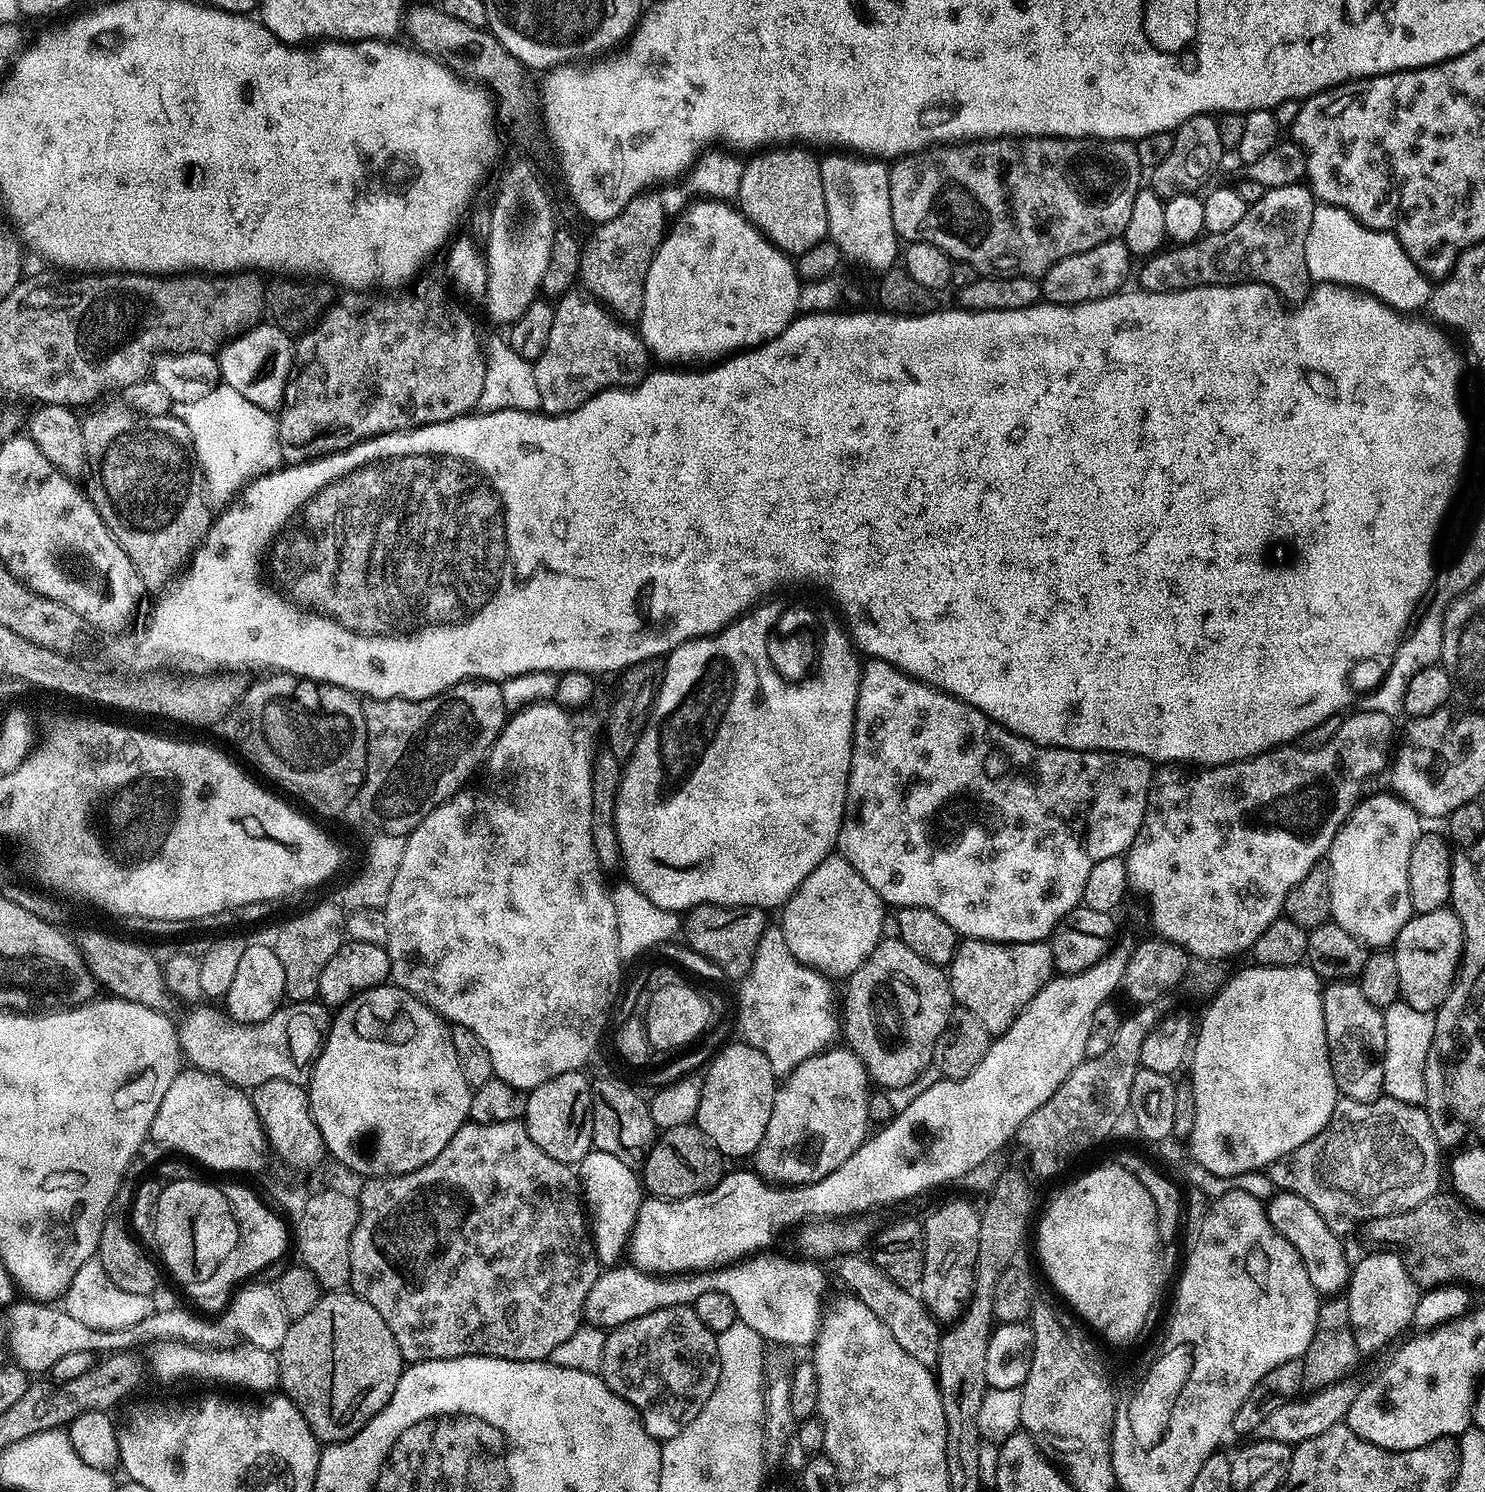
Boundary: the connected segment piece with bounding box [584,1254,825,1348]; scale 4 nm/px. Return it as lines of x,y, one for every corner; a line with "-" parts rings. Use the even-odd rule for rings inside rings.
756,1254
739,1262
727,1266
714,1267
711,1270
697,1272
674,1272
671,1274
657,1274
646,1272
635,1266
614,1266
601,1271
594,1282
593,1289
587,1295
584,1304
584,1320
589,1325
611,1330
630,1322
634,1318
642,1318
642,1314
654,1314
654,1310
673,1308
679,1304
695,1305
702,1294
710,1290
718,1290
718,1294
726,1294
730,1302
734,1302
737,1317
750,1326
750,1330
758,1330
758,1334
765,1342
772,1340
776,1344
789,1344
792,1348
804,1348
815,1345
822,1329
824,1312
824,1272
819,1263
811,1259
795,1260
792,1256
768,1256
772,1254

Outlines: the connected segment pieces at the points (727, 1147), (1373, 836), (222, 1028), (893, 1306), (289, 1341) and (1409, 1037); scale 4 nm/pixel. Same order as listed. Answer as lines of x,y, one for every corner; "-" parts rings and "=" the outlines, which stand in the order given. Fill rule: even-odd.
728,1042
711,1057
703,1073
702,1102
698,1102
694,1121
725,1158
751,1157
756,1153
770,1123
770,1110
774,1110
778,1091
778,1077
766,1054
750,1043
739,1043
=
1381,790
1374,796
1363,797
1344,820
1334,842
1328,847
1326,863
1332,873
1330,882
1331,919
1346,934
1358,938
1361,944
1372,950
1384,950
1395,945
1402,926
1414,914
1409,902
1408,871
1410,850
1422,834
1422,817
1399,796
1388,790
=
200,1002
189,1007
192,1009
181,1020
178,1020
180,1050
183,1059
191,1067
201,1068
204,1072
221,1076
226,1083
242,1089
271,1080
285,1080
298,1085
305,1083
306,1073
311,1069
330,1027
330,1012
323,1003
289,1003
287,1006
281,1006
274,1014
270,1014
270,1018
257,1024
238,1022
232,1019
227,1011
220,1009
219,1012
218,1009
211,1008
208,1004
211,1003
=
843,1254
835,1257
834,1263
841,1282
852,1291
849,1293
866,1306
870,1306
870,1310
874,1310
874,1314
880,1317
880,1321
888,1327
890,1334
894,1334
898,1346
902,1346
906,1354
914,1354
918,1362
929,1366
935,1365
942,1328
939,1328
941,1325
931,1316
921,1297
901,1284
895,1284
867,1255
=
351,1290
321,1295
314,1310
295,1317
278,1355
283,1395
299,1406
312,1433
325,1445
350,1439
378,1415
406,1367
382,1314
=
1397,1002
1383,1009
1386,1026
1386,1054
1384,1055
1384,1095
1403,1104
1423,1105
1426,1098
1426,1054
1434,1038
1436,1017
1433,1013
1414,1010

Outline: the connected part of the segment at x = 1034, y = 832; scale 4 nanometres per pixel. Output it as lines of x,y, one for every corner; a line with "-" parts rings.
869,659
869,660
868,660
868,661
867,661
867,663
868,663
868,665
866,665
866,666
865,666
865,665
863,665
863,667
861,667
861,668
860,668
860,685
859,685
859,686
858,686
858,702
857,702
857,703
856,703
856,717
855,717
855,718
854,718
854,734
853,734
853,735
852,735
852,757
851,757
851,758
850,758
850,770
849,770
849,771
848,771
848,788
847,788
847,790
846,790
846,806
845,806
845,807
844,807
844,817
842,817
842,826
841,826
841,827
840,827
840,833
839,833
839,834
838,834
838,838
837,838
837,839
836,839
836,848
837,848
837,849
838,849
838,852
839,852
839,855
841,855
841,856
843,856
843,858
844,858
844,860
845,860
845,861
846,861
846,862
850,862
850,866
854,866
854,870
858,870
858,874
862,874
862,878
866,878
866,882
870,882
870,886
871,886
871,887
872,887
872,888
873,888
873,889
874,889
874,890
875,890
875,891
876,891
876,892
877,892
877,893
878,893
878,895
879,895
879,896
881,896
881,897
882,897
882,898
883,898
883,899
884,899
884,903
885,903
885,905
888,905
888,906
895,906
895,907
896,907
896,908
925,908
925,909
926,909
926,910
934,910
934,914
938,914
938,918
942,918
942,922
946,922
946,926
950,926
950,927
951,927
951,928
953,928
953,930
954,930
954,931
956,931
956,934
957,934
957,937
960,937
960,938
967,938
967,939
969,939
969,940
990,940
990,941
992,941
992,943
993,943
993,944
1025,944
1025,943
1026,943
1026,942
1034,942
1034,941
1035,941
1035,940
1039,940
1039,941
1041,941
1041,942
1044,942
1044,941
1047,941
1047,940
1048,940
1048,939
1049,939
1049,937
1051,937
1051,935
1052,935
1052,932
1053,932
1053,931
1054,931
1054,930
1055,930
1055,929
1056,929
1056,927
1057,927
1057,926
1058,926
1058,922
1059,922
1059,921
1060,921
1060,920
1061,920
1061,919
1062,919
1062,918
1066,918
1066,914
1070,914
1070,910
1074,910
1074,909
1075,909
1075,908
1078,908
1078,907
1081,907
1081,904
1082,904
1082,901
1083,901
1083,898
1084,898
1084,891
1085,891
1085,890
1086,890
1086,877
1088,877
1088,876
1089,876
1089,875
1090,875
1090,869
1092,869
1092,867
1094,867
1094,866
1095,866
1095,865
1096,865
1096,863
1098,863
1098,862
1102,862
1102,858
1114,858
1114,857
1115,857
1115,856
1124,856
1124,855
1125,855
1125,853
1127,853
1127,850
1128,850
1128,848
1129,848
1129,846
1131,846
1131,845
1132,845
1132,843
1133,843
1133,842
1134,842
1134,838
1135,838
1135,837
1136,837
1136,834
1137,834
1137,832
1138,832
1138,830
1139,830
1139,829
1140,829
1140,827
1141,827
1141,826
1142,826
1142,818
1143,818
1143,817
1144,817
1144,815
1145,815
1145,814
1146,814
1146,806
1147,806
1147,805
1148,805
1148,796
1149,796
1149,795
1150,795
1150,793
1151,793
1151,792
1152,792
1152,785
1153,785
1153,783
1154,783
1154,771
1153,771
1153,772
1152,772
1152,768
1153,768
1153,769
1154,769
1154,764
1153,764
1153,761
1151,761
1151,760
1143,760
1143,759
1142,759
1142,757
1141,757
1141,756
1129,756
1129,755
1128,755
1128,753
1127,753
1127,752
1079,752
1079,751
1078,751
1078,750
1070,750
1070,749
1069,749
1069,748
1044,748
1044,747
1043,747
1043,746
1041,746
1041,745
1040,745
1040,744
1032,744
1032,743
1030,743
1030,742
1029,742
1029,741
1028,741
1028,740
1024,740
1024,739
1022,739
1022,738
1021,738
1021,736
1015,736
1015,734
1013,734
1013,732
1007,732
1007,730
1005,730
1005,728
1003,728
1003,726
1002,726
1002,725
1001,725
1001,724
996,724
996,723
994,723
994,722
993,722
993,720
992,720
992,719
990,719
990,717
989,717
989,716
987,716
987,715
986,715
986,714
982,714
982,713
981,713
981,712
980,712
980,711
978,711
978,710
977,710
977,709
976,709
976,708
975,708
975,707
974,707
974,706
970,706
970,705
969,705
969,704
967,704
967,703
966,703
966,702
962,702
962,701
961,701
961,700
960,700
960,699
959,699
959,698
958,698
958,697
957,697
957,696
949,696
949,695
948,695
948,693
946,693
946,692
941,692
941,691
940,691
940,689
939,689
939,688
934,688
934,687
932,687
932,685
930,685
930,684
926,684
926,683
924,683
924,681
923,681
923,680
916,680
916,679
914,679
914,678
913,678
913,676
908,676
908,675
906,675
906,673
905,673
905,672
902,672
902,671
900,671
900,669
899,669
899,668
896,668
896,667
895,667
895,666
893,666
893,665
892,665
892,664
891,664
891,663
890,663
890,662
886,662
886,661
885,661
885,660
874,660
874,659

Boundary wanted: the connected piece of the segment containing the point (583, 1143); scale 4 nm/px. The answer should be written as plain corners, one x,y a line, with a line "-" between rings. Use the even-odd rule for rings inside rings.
583,1071
558,1074
550,1082
531,1089
524,1102
522,1123
534,1142
550,1158
563,1164
579,1165
588,1152
593,1151
592,1143
592,1080
584,1077

